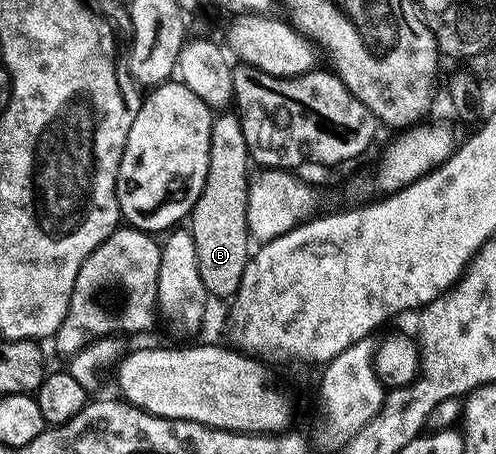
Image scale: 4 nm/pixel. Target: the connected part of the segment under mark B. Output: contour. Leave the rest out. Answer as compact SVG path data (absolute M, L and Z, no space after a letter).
M226 112L213 119L210 138L210 166L206 186L190 213L190 231L198 254L198 272L203 288L213 299L231 299L241 284L250 259L248 235L248 164L250 153L237 115Z

